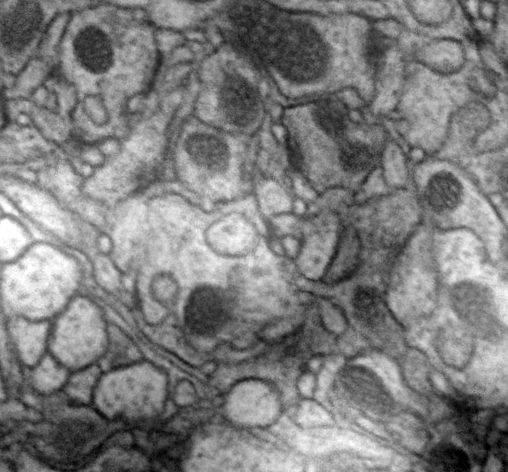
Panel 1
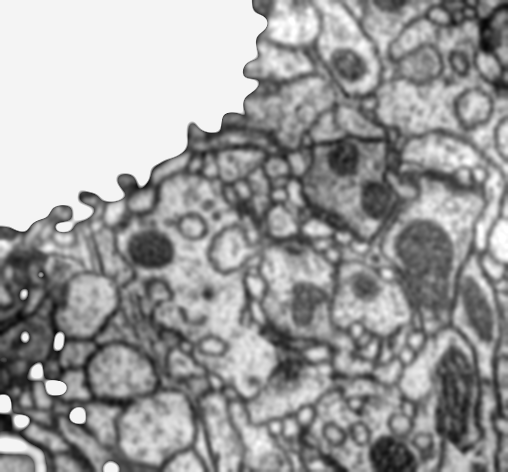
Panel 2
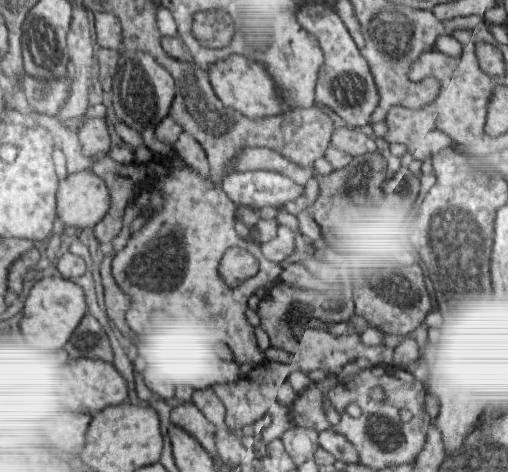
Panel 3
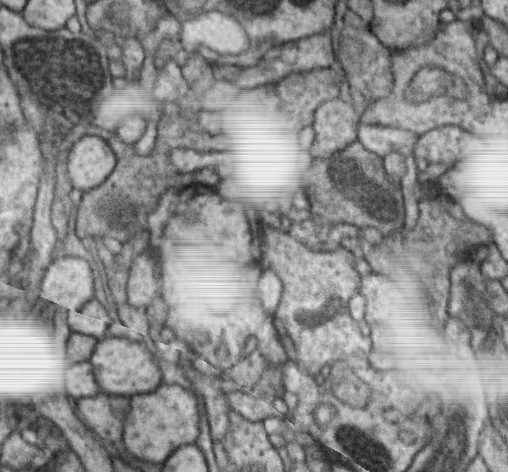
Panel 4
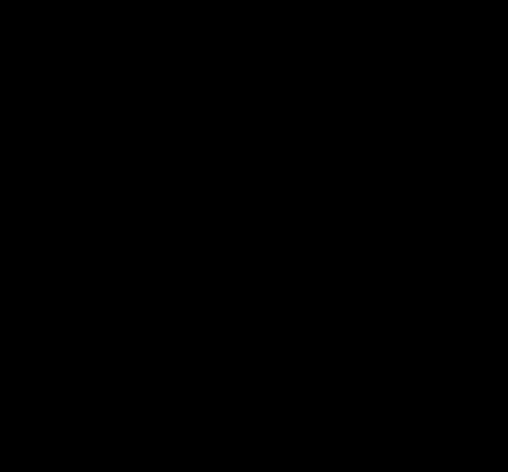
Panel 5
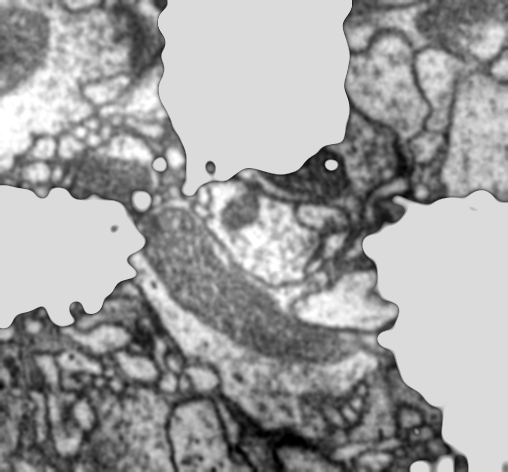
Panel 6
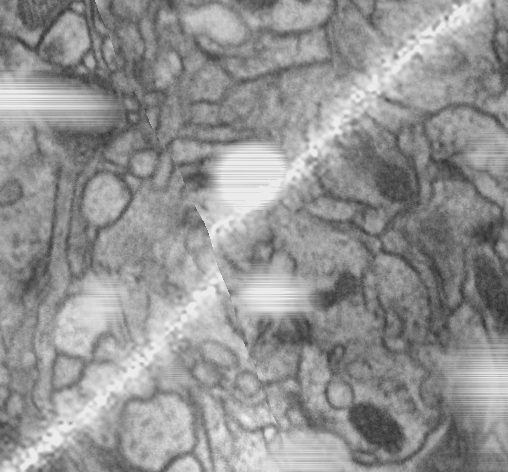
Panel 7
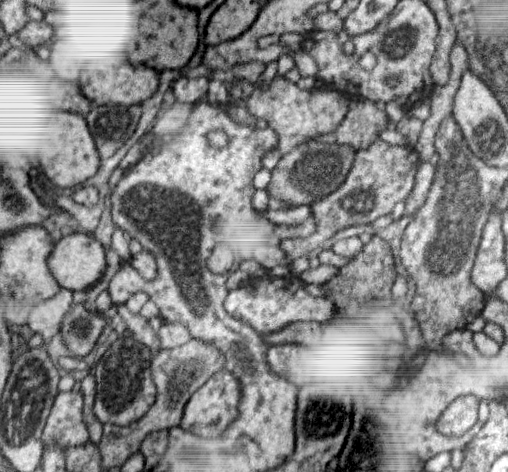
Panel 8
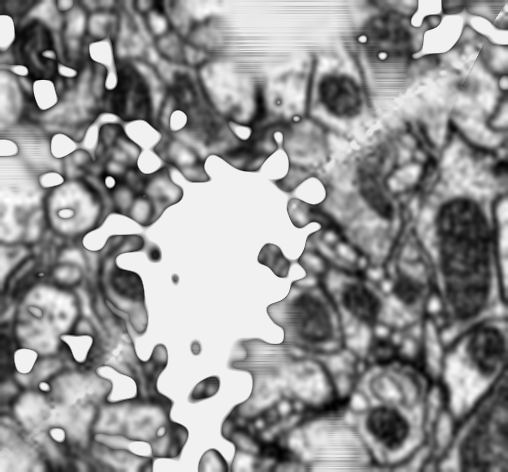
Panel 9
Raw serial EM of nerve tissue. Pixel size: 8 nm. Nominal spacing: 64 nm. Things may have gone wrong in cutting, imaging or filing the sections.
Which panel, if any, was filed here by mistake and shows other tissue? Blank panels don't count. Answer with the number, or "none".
6

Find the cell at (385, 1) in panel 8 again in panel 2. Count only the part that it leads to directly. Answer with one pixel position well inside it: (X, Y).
(318, 466)

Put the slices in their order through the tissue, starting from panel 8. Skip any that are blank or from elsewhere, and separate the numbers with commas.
8, 9, 3, 1, 2, 7, 4

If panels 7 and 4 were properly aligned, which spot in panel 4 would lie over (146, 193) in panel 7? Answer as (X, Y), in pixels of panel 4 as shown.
(130, 158)

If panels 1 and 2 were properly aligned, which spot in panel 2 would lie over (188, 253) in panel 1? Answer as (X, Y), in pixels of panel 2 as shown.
(198, 282)

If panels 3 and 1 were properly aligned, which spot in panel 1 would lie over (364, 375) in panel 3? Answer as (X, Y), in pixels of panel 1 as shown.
(140, 89)

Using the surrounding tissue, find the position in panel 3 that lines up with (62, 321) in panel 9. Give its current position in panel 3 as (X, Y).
(67, 314)

